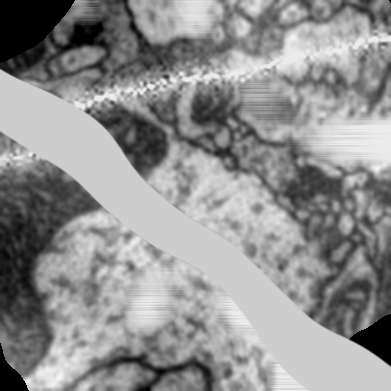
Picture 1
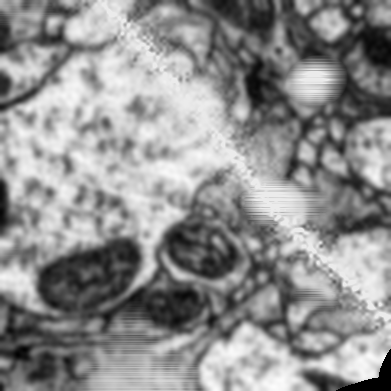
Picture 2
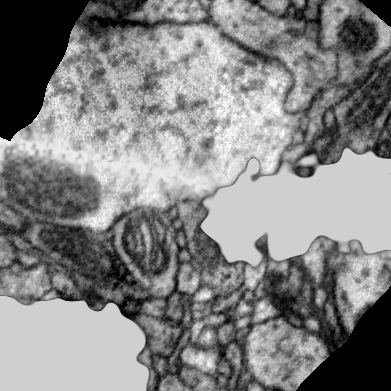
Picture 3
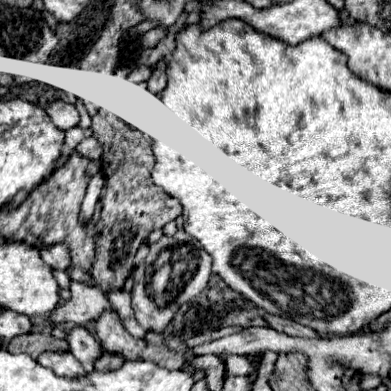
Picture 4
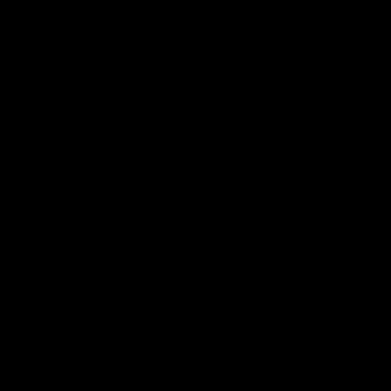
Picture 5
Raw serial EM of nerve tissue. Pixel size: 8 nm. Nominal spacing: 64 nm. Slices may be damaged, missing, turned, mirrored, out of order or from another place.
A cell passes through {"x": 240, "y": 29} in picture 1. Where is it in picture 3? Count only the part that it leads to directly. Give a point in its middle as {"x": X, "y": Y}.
{"x": 203, "y": 360}

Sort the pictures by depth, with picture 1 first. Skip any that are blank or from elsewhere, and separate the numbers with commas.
1, 4, 2, 3

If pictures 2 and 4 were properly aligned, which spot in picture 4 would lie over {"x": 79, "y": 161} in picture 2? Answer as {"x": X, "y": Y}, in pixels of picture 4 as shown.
{"x": 320, "y": 161}

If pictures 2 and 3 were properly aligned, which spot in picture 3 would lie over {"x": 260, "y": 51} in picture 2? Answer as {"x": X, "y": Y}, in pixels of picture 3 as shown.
{"x": 350, "y": 126}

